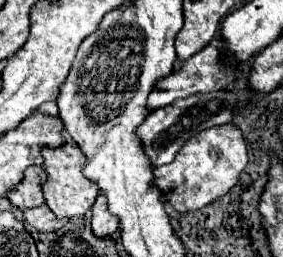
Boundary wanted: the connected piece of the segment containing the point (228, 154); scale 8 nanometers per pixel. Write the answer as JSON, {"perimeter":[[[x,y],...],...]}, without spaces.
{"perimeter":[[[222,124],[192,136],[180,148],[174,162],[154,170],[156,172],[154,184],[162,190],[162,194],[166,194],[174,210],[178,212],[200,210],[210,202],[218,200],[220,196],[224,196],[238,182],[238,176],[246,168],[246,164],[248,156],[242,130],[236,124]]]}

